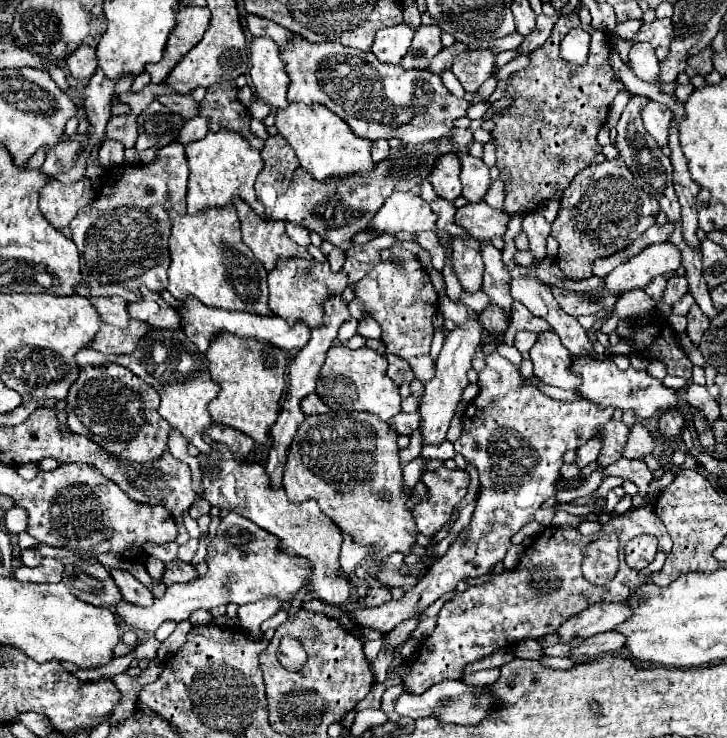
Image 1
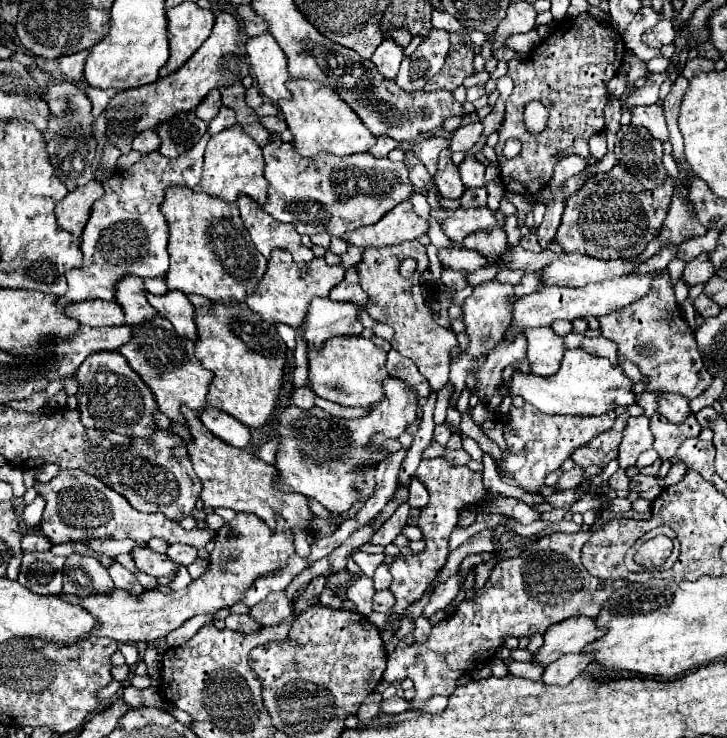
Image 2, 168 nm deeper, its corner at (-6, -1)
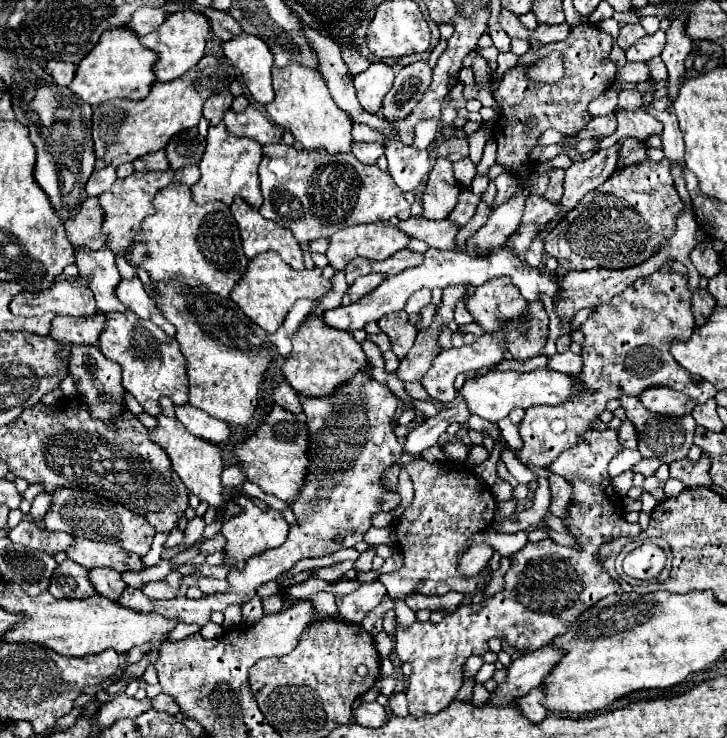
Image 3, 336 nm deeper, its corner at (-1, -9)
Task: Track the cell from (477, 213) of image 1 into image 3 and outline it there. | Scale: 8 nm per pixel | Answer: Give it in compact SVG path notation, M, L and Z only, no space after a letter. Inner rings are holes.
M410 216L408 220L402 220L398 226L408 236L424 240L430 248L438 248L438 250L454 250L456 234L460 230L460 226L450 218L428 220L424 216Z

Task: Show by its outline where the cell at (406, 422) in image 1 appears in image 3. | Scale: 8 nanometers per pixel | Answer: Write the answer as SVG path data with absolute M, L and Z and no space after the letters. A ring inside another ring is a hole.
M358 374L348 384L344 384L334 396L326 398L302 398L302 408L308 418L310 428L310 466L304 492L300 500L294 502L292 510L296 514L296 524L290 526L288 538L280 548L262 552L246 560L242 572L230 570L228 594L202 596L200 600L188 600L182 594L170 600L152 600L144 596L138 588L126 588L118 600L122 606L160 612L168 618L178 618L186 624L198 624L200 628L210 622L212 610L224 610L230 604L246 604L254 598L256 588L264 582L290 570L302 558L328 556L340 548L356 546L364 540L366 530L372 526L372 516L376 512L390 512L398 506L401 497L398 492L390 492L382 486L382 470L392 466L402 456L402 444L398 442L390 420L396 412L396 396L376 380L368 380Z

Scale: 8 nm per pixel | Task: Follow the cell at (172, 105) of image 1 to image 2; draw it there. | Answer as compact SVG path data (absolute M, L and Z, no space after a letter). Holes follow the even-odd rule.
M213 90L213 92L209 92L209 96L205 96L205 100L197 106L195 114L197 114L197 118L201 118L203 122L211 122L211 120L217 116L219 108L221 108L221 94L219 94L219 90Z

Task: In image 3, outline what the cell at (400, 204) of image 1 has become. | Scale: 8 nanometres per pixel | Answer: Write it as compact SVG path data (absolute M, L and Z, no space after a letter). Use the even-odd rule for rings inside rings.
M390 222L360 224L332 234L326 256L336 270L344 270L346 264L356 256L384 260L406 248L408 242L410 236L400 232L400 228Z

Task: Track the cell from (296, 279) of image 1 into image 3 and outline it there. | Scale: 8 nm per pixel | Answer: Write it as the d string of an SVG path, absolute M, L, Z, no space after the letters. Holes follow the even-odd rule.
M264 252L260 256L256 256L254 260L250 260L246 274L242 276L242 280L236 284L236 288L230 292L230 298L242 308L242 312L254 320L260 328L264 328L266 332L276 332L280 328L280 324L286 320L288 310L302 298L308 300L318 300L322 298L328 290L332 288L330 280L326 280L322 276L322 270L316 266L312 270L294 270L288 264L284 264L284 260L276 254L276 252Z

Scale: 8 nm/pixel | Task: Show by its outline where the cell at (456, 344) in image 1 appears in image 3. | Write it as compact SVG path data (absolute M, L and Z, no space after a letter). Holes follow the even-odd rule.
M496 278L478 286L474 296L466 300L466 308L484 332L496 332L496 328L516 320L528 302L508 278Z

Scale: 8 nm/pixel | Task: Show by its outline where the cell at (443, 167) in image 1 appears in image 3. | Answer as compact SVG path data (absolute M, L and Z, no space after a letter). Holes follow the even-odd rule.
M436 158L436 164L426 182L426 190L422 194L422 216L430 220L448 218L458 202L458 194L460 184L456 184L456 178L452 174L452 162L446 158Z

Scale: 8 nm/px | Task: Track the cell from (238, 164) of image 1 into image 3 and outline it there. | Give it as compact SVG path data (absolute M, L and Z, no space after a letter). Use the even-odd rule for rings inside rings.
M220 122L210 126L206 138L206 150L200 160L200 180L192 186L192 198L196 204L204 204L208 200L220 200L224 204L232 204L234 196L240 196L254 208L260 208L260 180L258 180L258 164L262 160L262 146L252 138L238 138L226 132L226 126Z

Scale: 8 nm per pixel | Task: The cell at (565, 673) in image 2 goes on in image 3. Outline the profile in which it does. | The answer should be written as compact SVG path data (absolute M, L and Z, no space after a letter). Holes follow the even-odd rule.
M540 684L534 690L530 690L524 698L518 700L518 706L528 720L532 720L532 722L544 720L544 716L548 714L548 710L544 708L544 696L546 696L544 684Z

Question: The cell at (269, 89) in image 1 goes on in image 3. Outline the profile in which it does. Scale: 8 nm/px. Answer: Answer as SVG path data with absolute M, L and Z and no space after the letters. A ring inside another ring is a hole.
M242 32L230 42L224 42L224 54L242 72L244 84L252 94L252 98L264 106L270 104L274 100L274 88L270 76L274 58L270 48L260 38Z

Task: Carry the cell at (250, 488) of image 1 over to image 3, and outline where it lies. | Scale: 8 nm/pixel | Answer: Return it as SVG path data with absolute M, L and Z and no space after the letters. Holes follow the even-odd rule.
M160 398L160 404L162 404L162 414L158 416L158 428L156 430L150 430L150 436L156 444L160 444L170 460L172 460L172 468L174 472L180 476L180 480L186 484L186 488L198 496L200 502L206 502L208 506L214 506L216 512L228 520L232 516L236 516L242 508L236 504L236 496L246 496L240 488L232 488L230 496L224 498L224 486L220 482L220 476L226 468L226 462L224 462L224 456L222 456L222 448L220 446L214 446L206 440L200 440L198 436L192 436L182 424L180 420L176 420L176 414L174 414L174 404L170 398Z

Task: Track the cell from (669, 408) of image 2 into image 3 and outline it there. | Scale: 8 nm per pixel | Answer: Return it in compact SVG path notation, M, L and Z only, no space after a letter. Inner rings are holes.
M648 388L644 394L640 394L640 402L650 412L664 416L686 416L696 406L692 398L668 388Z

